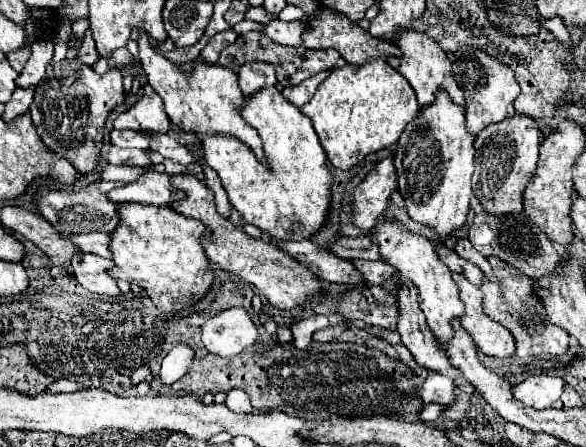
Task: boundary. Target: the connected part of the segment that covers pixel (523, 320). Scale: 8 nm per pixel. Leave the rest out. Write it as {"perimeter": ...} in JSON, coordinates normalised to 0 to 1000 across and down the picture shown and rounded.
{"perimeter":[[[838,573],[834,577],[834,591],[848,617],[848,626],[858,635],[858,662],[852,662],[852,649],[848,649],[848,635],[834,631],[828,622],[828,635],[824,635],[824,658],[828,658],[828,671],[824,671],[824,694],[828,702],[865,729],[872,738],[872,747],[879,752],[879,765],[882,765],[882,796],[886,801],[899,801],[899,796],[961,796],[971,779],[971,747],[951,729],[944,729],[933,707],[930,707],[930,689],[927,689],[927,676],[916,667],[916,653],[913,653],[913,631],[899,617],[892,617],[889,609],[882,609],[879,600],[872,600],[869,591],[862,591],[858,582]]]}

